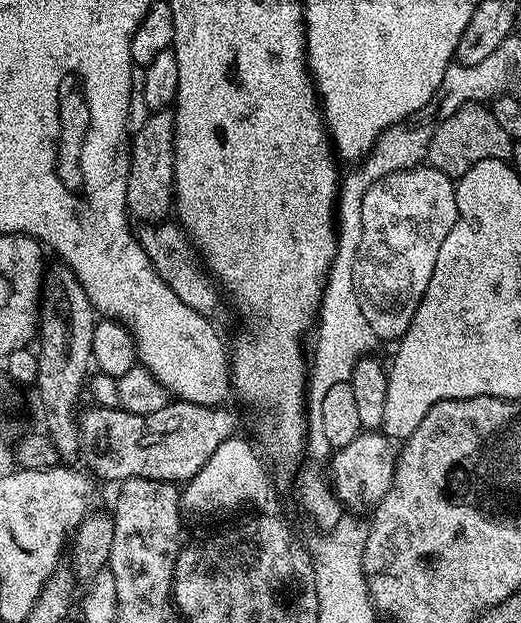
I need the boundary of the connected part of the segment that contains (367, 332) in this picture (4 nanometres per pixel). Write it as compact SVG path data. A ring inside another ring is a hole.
M415 119L410 123L389 127L375 140L375 148L354 166L351 174L344 176L337 198L337 244L335 258L331 269L327 272L327 283L323 286L323 301L319 304L317 324L313 329L315 350L309 353L309 376L307 379L306 400L312 410L319 410L321 399L325 399L329 387L333 383L350 381L353 367L362 357L368 356L377 345L373 327L365 320L361 312L361 303L357 303L357 295L353 291L353 259L357 255L357 247L361 245L361 199L365 191L375 181L385 175L396 173L402 169L413 169L427 156L427 145L431 141L432 130L427 129L423 119Z

